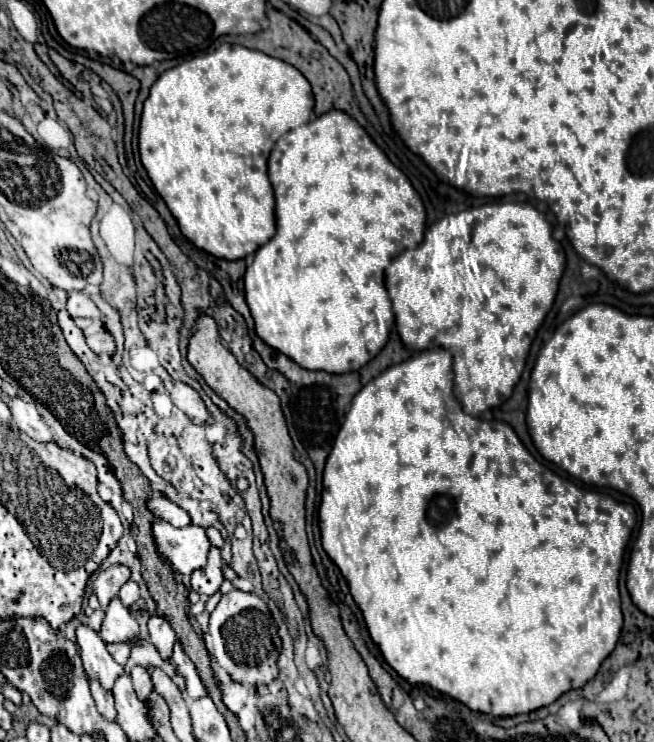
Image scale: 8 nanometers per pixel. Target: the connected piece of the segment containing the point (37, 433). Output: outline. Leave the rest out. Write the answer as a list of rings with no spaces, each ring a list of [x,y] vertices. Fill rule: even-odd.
[[[13,398],[9,402],[9,408],[13,412],[13,420],[15,424],[33,440],[37,442],[53,442],[53,434],[51,430],[45,426],[43,418],[39,416],[35,404],[25,402],[23,398]]]

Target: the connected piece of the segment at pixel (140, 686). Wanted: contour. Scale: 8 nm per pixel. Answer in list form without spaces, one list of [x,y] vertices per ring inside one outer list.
[[[135,666],[135,668],[131,670],[131,678],[133,678],[133,686],[135,686],[135,692],[137,692],[139,700],[147,702],[151,690],[153,690],[151,676],[149,676],[147,668],[143,668],[143,666]]]

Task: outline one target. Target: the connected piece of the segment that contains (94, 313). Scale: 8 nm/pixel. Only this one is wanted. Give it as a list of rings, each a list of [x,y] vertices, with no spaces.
[[[71,292],[69,294],[69,302],[67,302],[67,310],[73,318],[77,316],[83,316],[83,318],[97,318],[97,320],[103,320],[103,314],[101,310],[95,306],[95,302],[83,294],[83,292]]]

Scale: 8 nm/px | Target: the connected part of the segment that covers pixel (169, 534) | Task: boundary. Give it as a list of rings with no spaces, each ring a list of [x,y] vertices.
[[[157,518],[153,522],[153,536],[159,554],[171,560],[175,572],[189,576],[193,570],[207,564],[207,552],[211,548],[211,542],[205,528],[193,524],[185,528],[175,528],[169,522]]]

